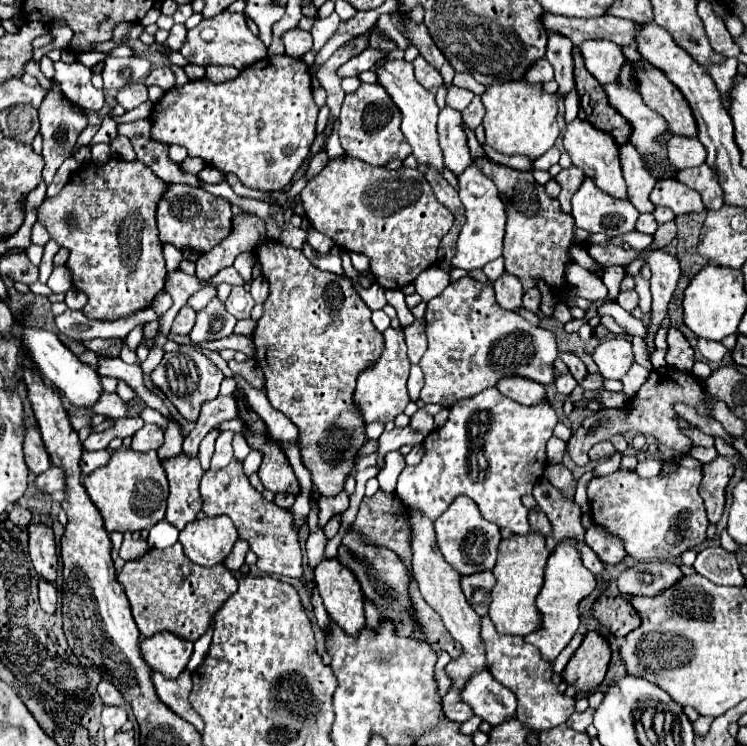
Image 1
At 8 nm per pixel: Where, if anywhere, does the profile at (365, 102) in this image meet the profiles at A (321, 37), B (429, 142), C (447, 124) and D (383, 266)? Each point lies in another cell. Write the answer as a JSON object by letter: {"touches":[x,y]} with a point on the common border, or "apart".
{"A":"apart","B":{"touches":[399,114]},"C":"apart","D":{"touches":[363,161]}}

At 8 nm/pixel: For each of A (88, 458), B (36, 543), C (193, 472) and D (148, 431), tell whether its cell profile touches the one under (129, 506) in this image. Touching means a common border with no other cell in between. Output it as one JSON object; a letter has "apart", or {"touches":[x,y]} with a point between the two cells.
{"A":{"touches":[99,467]},"B":"apart","C":{"touches":[168,489]},"D":{"touches":[141,451]}}

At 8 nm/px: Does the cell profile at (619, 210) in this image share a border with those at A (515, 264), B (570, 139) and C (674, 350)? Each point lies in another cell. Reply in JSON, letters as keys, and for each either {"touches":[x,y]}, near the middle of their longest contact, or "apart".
{"A":{"touches":[574,220]},"B":{"touches":[605,191]},"C":"apart"}

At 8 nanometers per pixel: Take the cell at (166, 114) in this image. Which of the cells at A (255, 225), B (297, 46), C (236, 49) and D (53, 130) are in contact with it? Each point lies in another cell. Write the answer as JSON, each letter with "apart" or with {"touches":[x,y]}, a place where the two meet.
{"A":"apart","B":{"touches":[291,57]},"C":{"touches":[254,63]},"D":"apart"}

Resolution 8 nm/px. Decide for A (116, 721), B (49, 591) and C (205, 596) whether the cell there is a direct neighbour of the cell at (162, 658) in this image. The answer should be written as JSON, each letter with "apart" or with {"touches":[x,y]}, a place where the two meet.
{"A":"apart","B":"apart","C":{"touches":[172,633]}}

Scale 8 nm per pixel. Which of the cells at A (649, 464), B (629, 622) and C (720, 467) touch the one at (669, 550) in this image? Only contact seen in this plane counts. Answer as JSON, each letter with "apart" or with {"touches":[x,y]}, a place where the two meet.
{"A":{"touches":[646,477]},"B":"apart","C":{"touches":[702,498]}}

